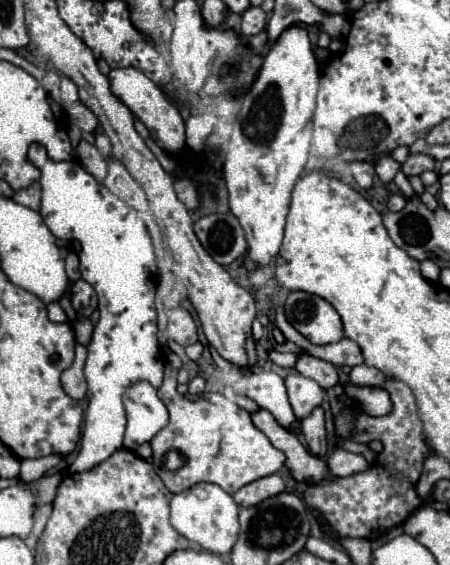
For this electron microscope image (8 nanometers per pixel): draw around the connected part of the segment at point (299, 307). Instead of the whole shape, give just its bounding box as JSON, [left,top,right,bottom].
[285,291,343,345]

